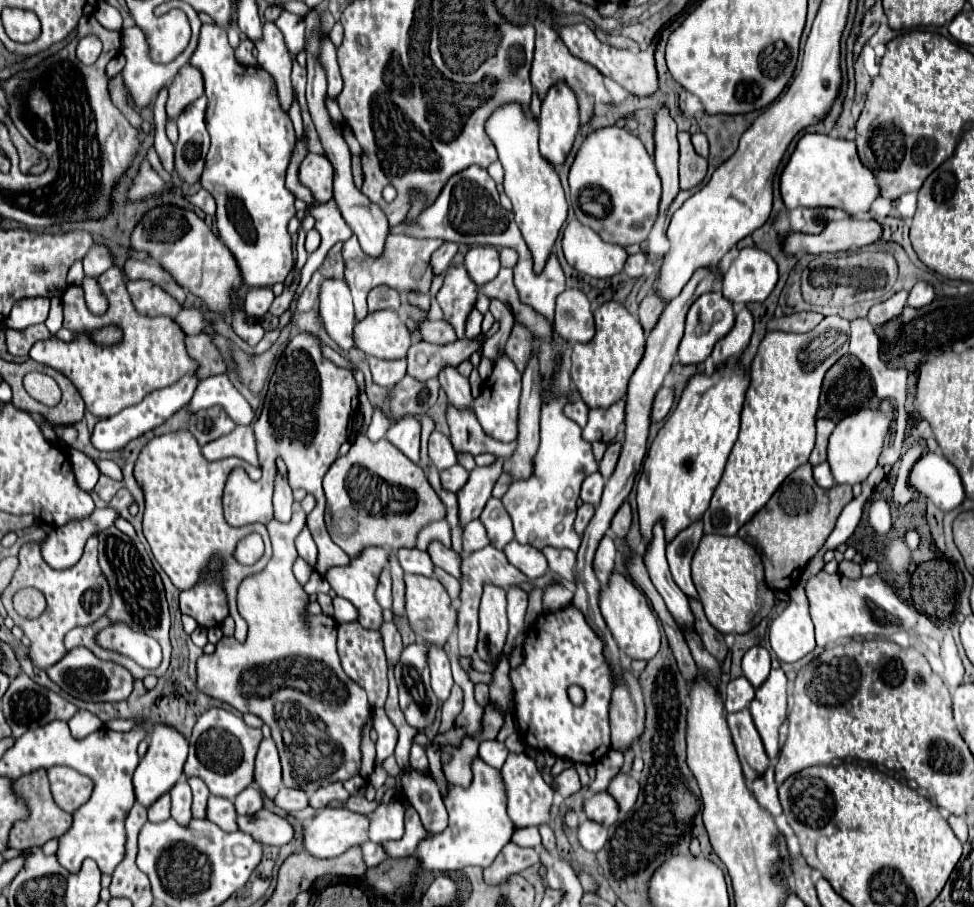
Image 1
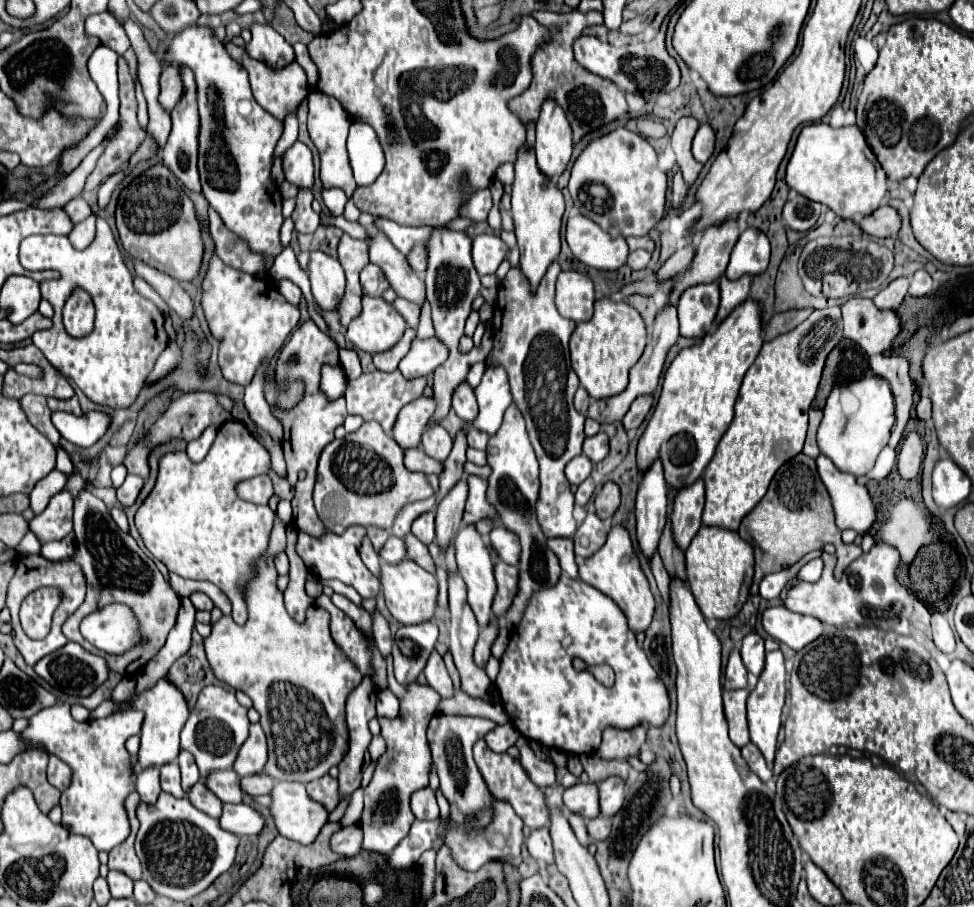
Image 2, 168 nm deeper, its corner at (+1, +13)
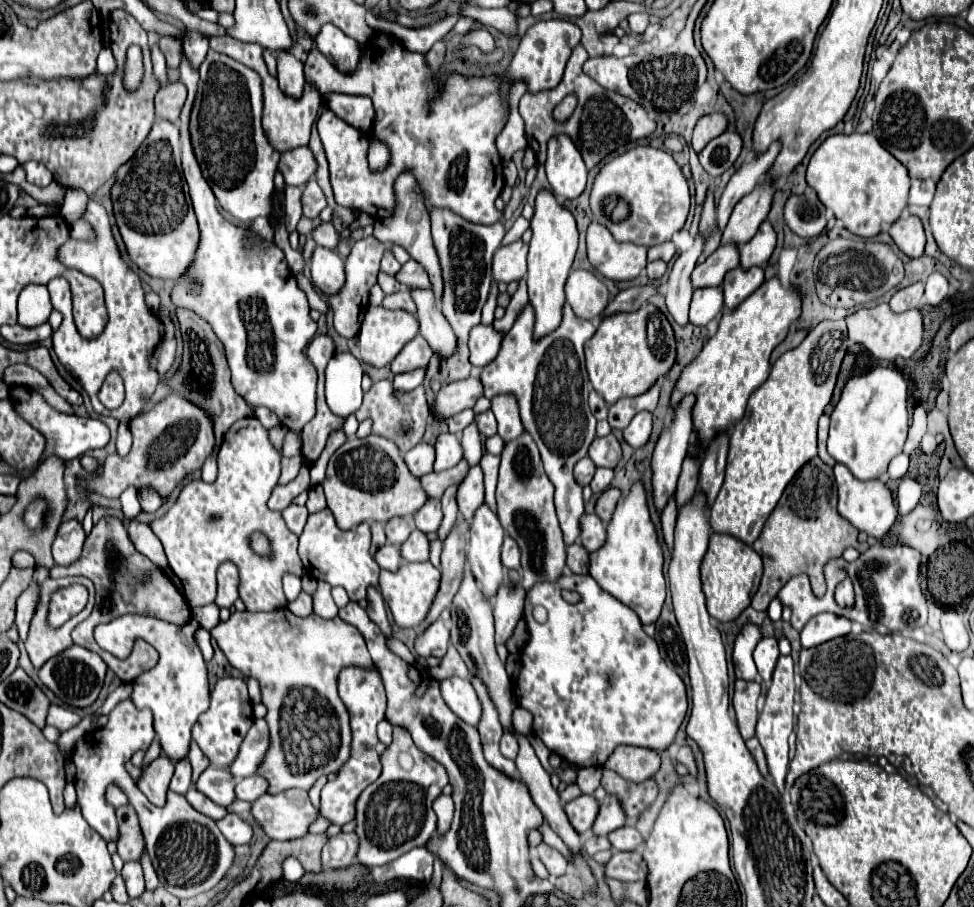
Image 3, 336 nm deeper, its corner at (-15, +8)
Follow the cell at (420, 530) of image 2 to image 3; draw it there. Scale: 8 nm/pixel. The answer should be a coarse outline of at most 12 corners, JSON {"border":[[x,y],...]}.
{"border":[[438,499],[414,515],[414,523],[424,533],[436,533],[442,521]]}

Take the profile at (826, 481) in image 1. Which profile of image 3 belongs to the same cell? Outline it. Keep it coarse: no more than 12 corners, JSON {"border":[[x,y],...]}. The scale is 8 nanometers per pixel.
{"border":[[834,465],[838,513],[882,539],[898,515],[890,489]]}

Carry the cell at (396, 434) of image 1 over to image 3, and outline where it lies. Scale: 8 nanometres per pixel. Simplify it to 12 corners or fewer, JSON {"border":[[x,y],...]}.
{"border":[[478,375],[442,387],[432,405],[442,423],[482,397]]}

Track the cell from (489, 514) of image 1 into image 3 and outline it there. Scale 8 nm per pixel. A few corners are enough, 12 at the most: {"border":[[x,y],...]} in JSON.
{"border":[[472,467],[458,489],[460,515],[474,519],[484,505],[482,469]]}

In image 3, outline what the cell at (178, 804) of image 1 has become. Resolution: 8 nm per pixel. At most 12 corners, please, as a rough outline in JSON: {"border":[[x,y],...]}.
{"border":[[188,759],[176,763],[170,789],[186,795],[192,783]]}

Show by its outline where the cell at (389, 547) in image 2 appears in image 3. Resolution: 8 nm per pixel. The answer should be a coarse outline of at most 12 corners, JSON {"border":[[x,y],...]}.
{"border":[[386,543],[376,553],[382,569],[396,571],[402,563],[400,547]]}

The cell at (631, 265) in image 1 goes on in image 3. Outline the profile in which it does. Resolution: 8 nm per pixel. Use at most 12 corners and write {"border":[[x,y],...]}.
{"border":[[664,261],[648,263],[646,271],[652,281],[662,279]]}

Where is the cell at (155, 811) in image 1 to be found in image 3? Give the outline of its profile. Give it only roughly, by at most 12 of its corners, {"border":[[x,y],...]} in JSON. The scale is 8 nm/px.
{"border":[[158,757],[138,787],[150,803],[166,803],[174,763]]}

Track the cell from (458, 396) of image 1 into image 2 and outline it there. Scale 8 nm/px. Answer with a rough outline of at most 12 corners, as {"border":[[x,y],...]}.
{"border":[[462,382],[452,398],[454,412],[474,422],[478,404],[474,390]]}

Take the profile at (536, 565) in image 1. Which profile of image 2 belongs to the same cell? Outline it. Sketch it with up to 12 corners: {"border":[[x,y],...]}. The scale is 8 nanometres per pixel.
{"border":[[496,524],[490,546],[506,564],[518,564],[520,542],[516,534]]}

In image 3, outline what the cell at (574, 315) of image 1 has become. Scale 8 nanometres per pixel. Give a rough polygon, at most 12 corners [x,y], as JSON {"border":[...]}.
{"border":[[572,271],[566,301],[580,319],[608,305],[606,285],[590,271]]}

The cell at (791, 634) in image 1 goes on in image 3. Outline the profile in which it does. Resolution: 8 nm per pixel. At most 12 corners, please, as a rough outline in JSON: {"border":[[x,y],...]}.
{"border":[[820,613],[800,631],[804,649],[850,633],[850,621]]}

